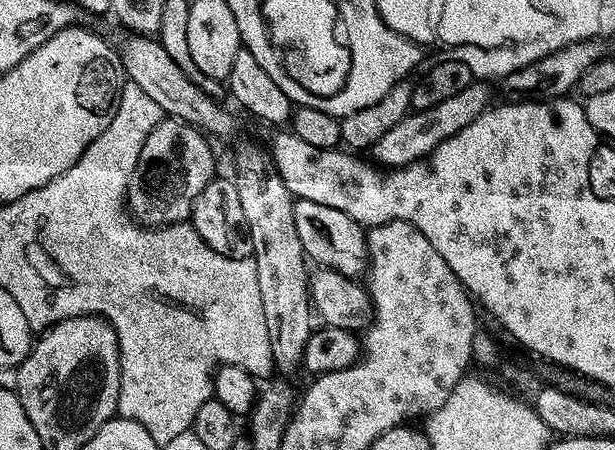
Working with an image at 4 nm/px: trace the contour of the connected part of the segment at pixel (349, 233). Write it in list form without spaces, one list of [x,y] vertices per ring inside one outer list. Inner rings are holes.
[[[300,198],[295,204],[293,220],[297,224],[297,236],[301,236],[303,253],[316,267],[335,270],[352,279],[358,279],[368,269],[367,230],[357,220],[345,216],[345,212]]]

